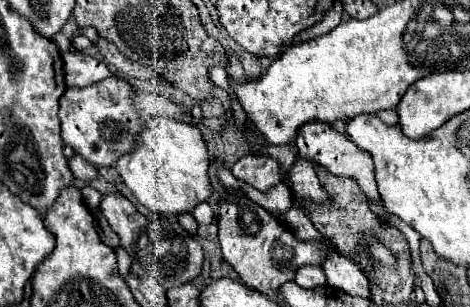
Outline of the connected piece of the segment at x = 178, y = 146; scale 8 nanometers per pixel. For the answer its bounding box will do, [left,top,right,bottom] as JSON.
[116,115,210,215]

